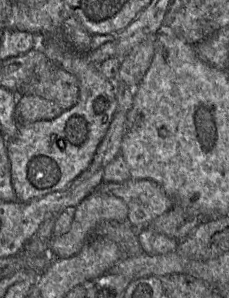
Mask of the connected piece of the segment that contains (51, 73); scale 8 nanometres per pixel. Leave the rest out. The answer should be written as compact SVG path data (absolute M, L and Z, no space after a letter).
M50 59L34 68L32 78L18 90L18 95L37 95L50 100L63 110L72 108L79 97L79 81Z

